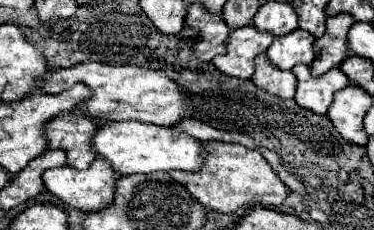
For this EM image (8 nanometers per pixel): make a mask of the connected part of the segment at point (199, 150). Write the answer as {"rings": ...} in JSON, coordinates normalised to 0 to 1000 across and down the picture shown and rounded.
{"rings":[[[361,522],[281,530],[254,583],[254,661],[297,704],[318,757],[404,757],[404,748],[532,748],[553,678],[543,617],[473,565],[414,539],[382,539]]]}

